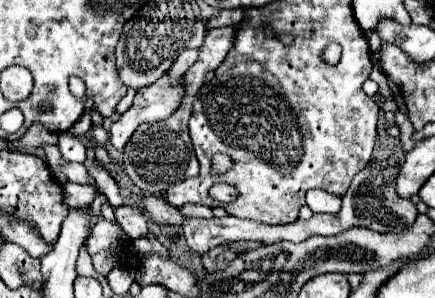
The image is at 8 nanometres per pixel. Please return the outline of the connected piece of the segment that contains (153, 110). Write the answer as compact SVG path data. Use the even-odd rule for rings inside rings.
M168 72L154 84L148 84L148 88L140 88L134 96L132 106L110 128L112 146L116 150L122 150L130 140L132 132L140 124L158 122L172 116L180 106L182 96L184 96L184 78L172 84L168 80Z

